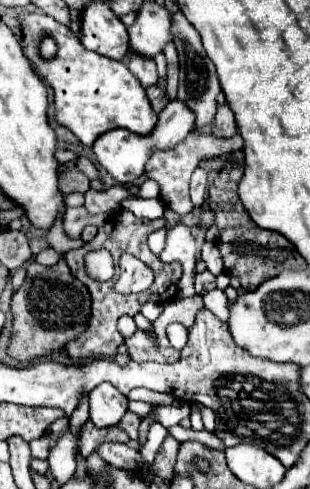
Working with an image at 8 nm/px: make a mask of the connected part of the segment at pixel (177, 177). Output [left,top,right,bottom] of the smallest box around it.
[146,129,244,213]

